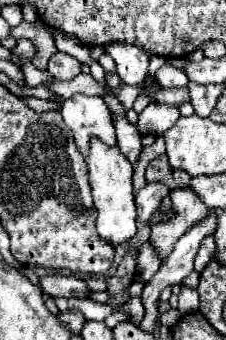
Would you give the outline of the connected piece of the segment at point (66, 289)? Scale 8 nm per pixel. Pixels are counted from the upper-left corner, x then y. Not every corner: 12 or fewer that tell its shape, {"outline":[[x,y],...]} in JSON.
{"outline":[[50,274],[40,278],[48,296],[90,298],[86,280]]}

